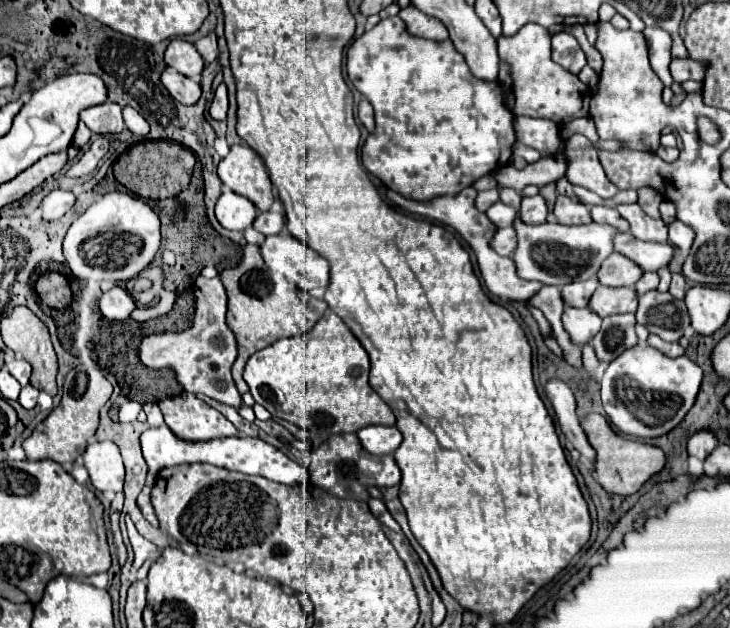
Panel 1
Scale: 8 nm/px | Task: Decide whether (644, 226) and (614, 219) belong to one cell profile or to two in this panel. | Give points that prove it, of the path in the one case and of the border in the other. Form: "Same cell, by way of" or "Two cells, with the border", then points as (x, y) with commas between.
Two cells, with the border (617, 208), (617, 211), (619, 211), (619, 213), (629, 222), (630, 232)

